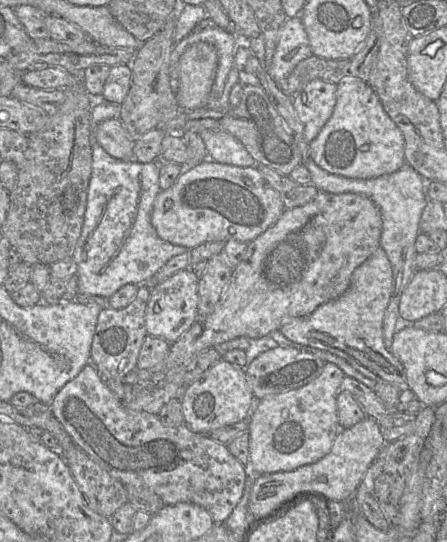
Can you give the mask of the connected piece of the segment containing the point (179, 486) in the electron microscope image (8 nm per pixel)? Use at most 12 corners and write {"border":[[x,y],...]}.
{"border":[[90,362],[49,405],[123,485],[224,523],[249,467],[128,409]]}

